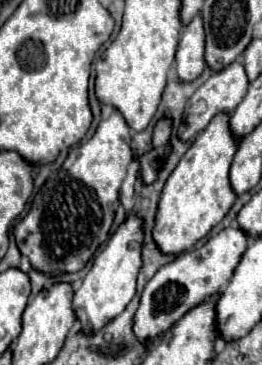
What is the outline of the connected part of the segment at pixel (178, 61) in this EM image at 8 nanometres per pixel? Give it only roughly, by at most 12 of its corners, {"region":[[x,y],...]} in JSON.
{"region":[[201,16],[183,28],[175,54],[181,82],[193,82],[205,68]]}

